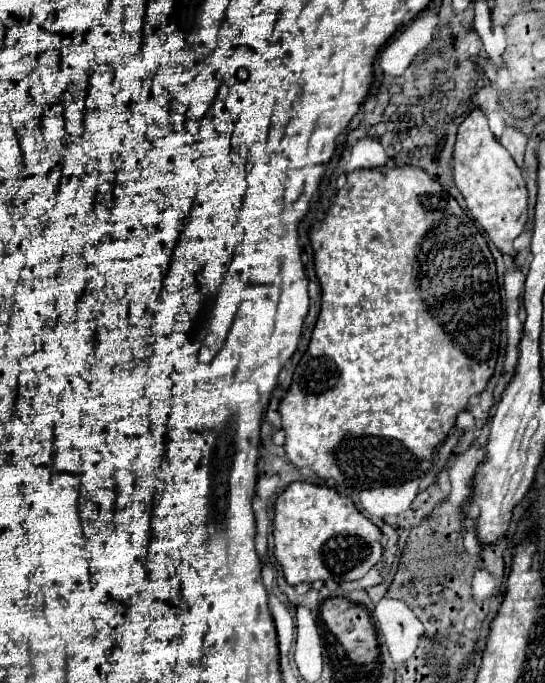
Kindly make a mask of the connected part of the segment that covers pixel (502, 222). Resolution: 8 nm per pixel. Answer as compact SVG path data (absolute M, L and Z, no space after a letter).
M480 108L468 112L468 116L458 128L452 166L454 166L454 184L464 196L473 220L483 228L502 254L514 256L516 252L512 248L512 240L524 230L524 224L528 220L526 182L514 158L490 132L486 114Z

